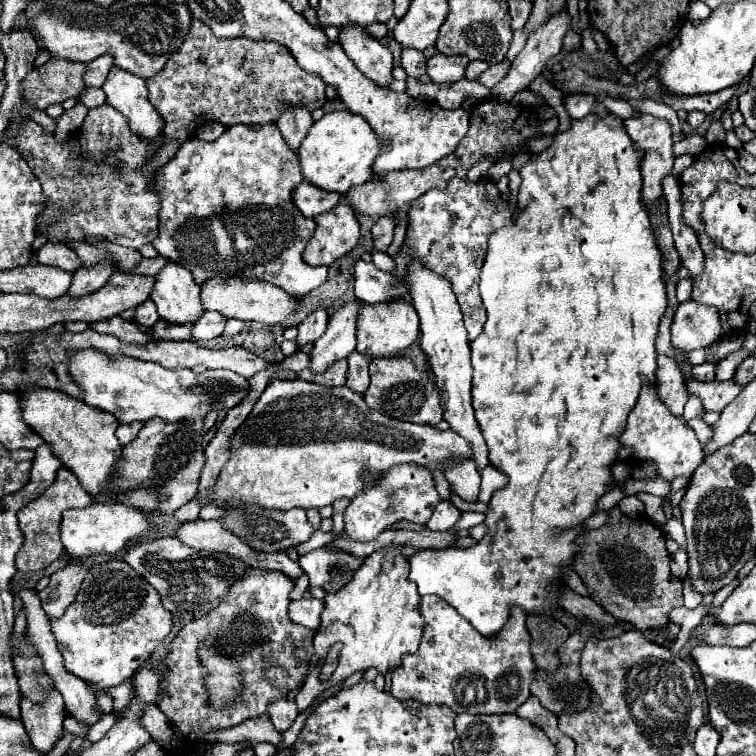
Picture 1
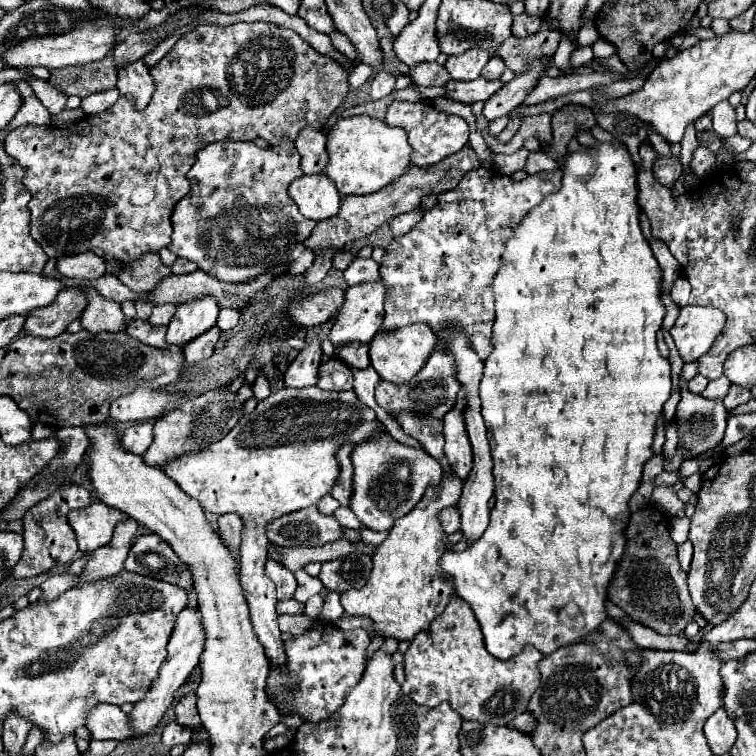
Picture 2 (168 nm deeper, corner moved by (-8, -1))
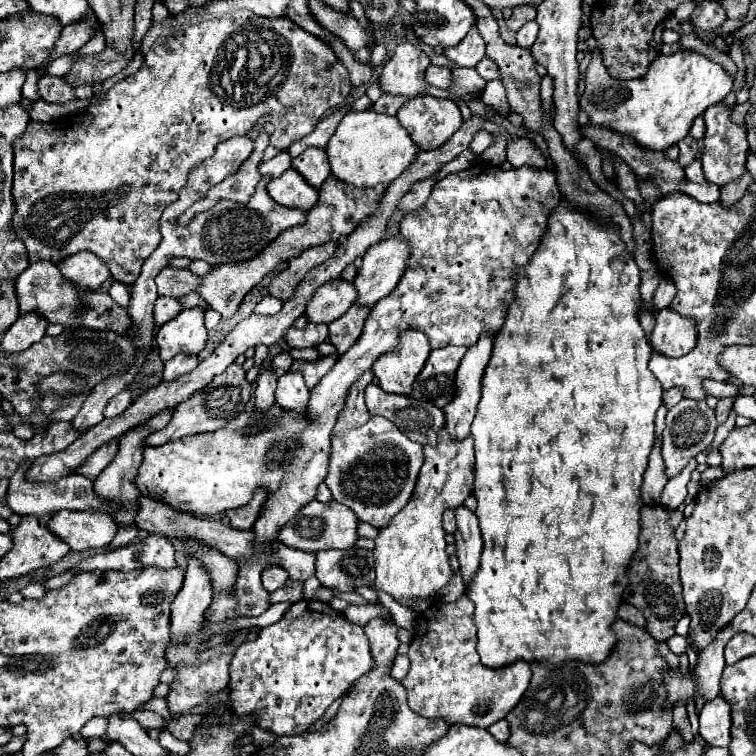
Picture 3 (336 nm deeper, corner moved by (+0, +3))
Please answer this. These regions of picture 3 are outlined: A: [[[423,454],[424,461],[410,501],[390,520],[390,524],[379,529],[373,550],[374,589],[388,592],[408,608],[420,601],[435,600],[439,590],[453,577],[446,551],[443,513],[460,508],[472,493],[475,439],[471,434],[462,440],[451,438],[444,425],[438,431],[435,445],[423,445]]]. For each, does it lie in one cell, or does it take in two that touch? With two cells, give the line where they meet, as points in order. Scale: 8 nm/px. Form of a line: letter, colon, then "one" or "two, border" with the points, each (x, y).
A: one

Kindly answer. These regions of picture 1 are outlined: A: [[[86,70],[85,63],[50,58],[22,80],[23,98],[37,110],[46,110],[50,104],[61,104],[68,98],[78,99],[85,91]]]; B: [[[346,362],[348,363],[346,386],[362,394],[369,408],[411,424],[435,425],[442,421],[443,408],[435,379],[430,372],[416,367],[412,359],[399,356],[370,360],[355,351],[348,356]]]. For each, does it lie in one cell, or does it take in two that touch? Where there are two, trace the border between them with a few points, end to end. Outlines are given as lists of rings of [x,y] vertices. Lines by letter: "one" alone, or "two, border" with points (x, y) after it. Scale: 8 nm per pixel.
A: one
B: two, border (370, 360), (368, 365), (369, 382), (363, 395)

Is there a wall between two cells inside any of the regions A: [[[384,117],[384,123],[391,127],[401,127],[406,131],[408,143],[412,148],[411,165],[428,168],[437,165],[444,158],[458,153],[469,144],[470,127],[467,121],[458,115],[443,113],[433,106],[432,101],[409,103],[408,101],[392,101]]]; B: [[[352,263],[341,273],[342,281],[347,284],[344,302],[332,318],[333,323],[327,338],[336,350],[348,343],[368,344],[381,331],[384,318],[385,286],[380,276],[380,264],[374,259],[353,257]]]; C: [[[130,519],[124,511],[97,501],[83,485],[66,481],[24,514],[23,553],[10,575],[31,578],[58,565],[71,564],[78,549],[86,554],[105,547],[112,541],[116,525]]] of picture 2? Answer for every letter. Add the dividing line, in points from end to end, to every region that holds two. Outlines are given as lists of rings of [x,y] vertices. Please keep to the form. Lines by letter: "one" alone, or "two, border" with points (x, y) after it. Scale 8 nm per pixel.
A: one
B: two, border (380, 279), (373, 282), (361, 282), (348, 287)
C: two, border (96, 501), (82, 508), (73, 508), (66, 515), (67, 522), (73, 530), (79, 548)

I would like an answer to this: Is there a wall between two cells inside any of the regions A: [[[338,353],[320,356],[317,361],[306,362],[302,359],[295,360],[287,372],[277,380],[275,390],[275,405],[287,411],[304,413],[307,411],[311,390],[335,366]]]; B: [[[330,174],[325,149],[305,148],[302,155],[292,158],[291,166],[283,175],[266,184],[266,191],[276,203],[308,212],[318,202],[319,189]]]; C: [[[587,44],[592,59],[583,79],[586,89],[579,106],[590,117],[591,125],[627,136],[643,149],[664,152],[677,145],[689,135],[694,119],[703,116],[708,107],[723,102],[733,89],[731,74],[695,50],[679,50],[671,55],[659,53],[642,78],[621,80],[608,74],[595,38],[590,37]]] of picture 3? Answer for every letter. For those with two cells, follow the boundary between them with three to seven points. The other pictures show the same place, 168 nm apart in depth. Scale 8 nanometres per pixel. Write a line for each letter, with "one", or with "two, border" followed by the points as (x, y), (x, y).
A: two, border (289, 372), (297, 371), (303, 378), (303, 383), (310, 390)
B: two, border (291, 166), (305, 179), (318, 190)
C: one

